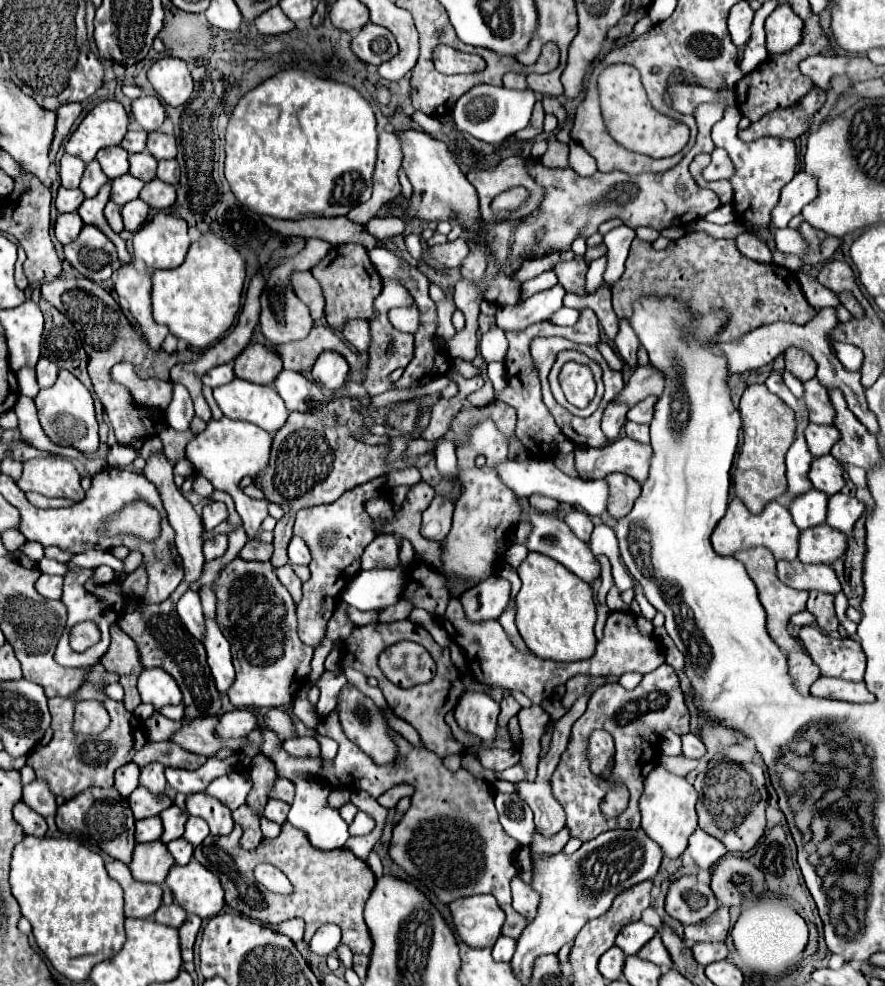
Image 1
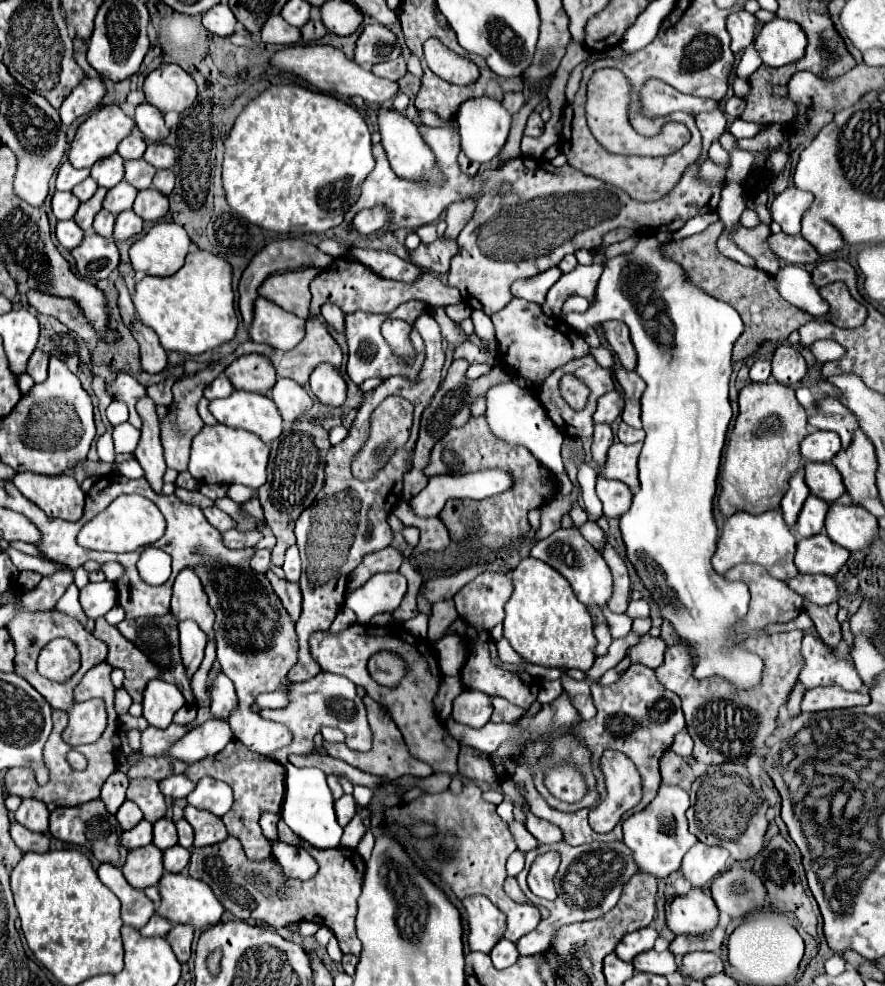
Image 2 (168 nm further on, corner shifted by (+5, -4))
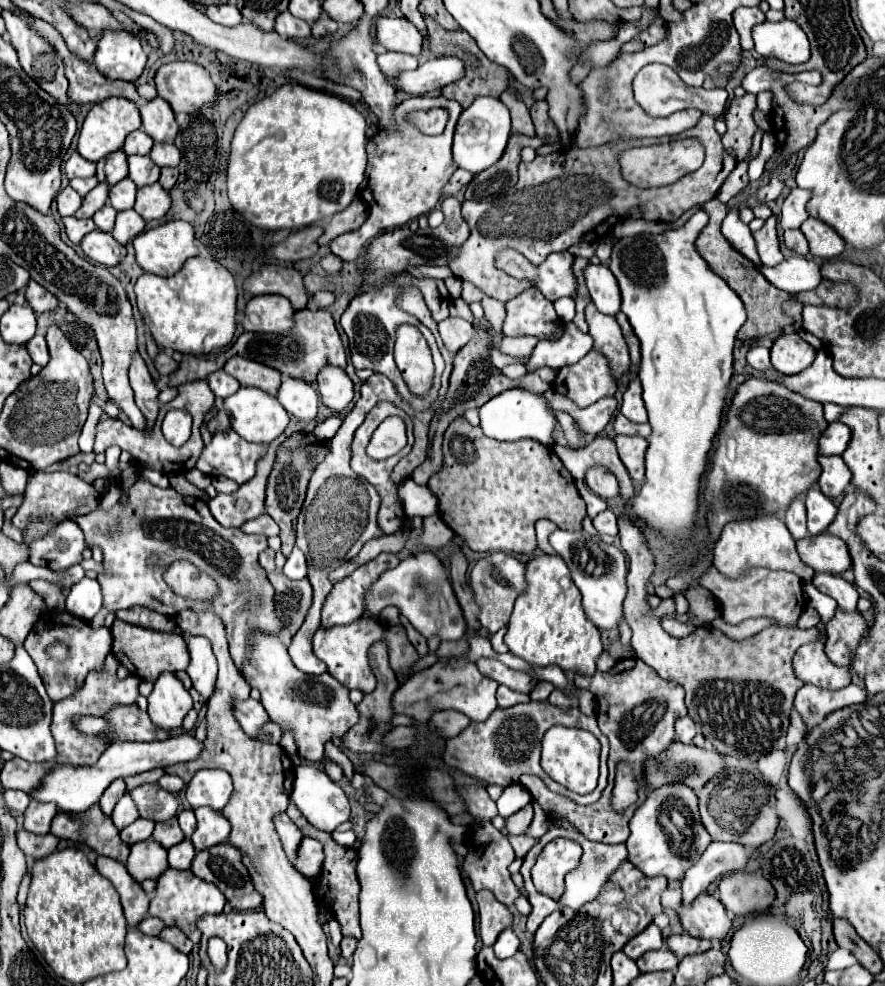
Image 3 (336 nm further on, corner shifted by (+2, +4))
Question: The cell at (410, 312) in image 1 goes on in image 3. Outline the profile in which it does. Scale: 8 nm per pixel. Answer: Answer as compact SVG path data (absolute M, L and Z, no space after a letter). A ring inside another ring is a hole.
M412 325L398 327L394 359L410 393L426 397L434 379L434 363L430 347L416 327Z

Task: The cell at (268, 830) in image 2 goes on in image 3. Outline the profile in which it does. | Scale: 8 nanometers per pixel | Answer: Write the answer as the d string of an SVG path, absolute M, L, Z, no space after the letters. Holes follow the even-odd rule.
M280 813L274 817L274 825L276 825L276 831L280 835L280 841L284 845L284 851L290 859L290 863L294 865L294 859L296 859L296 851L300 847L300 841L302 841L302 833L300 829L290 821L290 817L286 813Z

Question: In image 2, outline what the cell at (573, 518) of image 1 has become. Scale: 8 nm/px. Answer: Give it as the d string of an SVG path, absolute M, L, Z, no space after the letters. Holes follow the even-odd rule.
M587 521L587 523L583 523L583 525L579 527L579 531L581 531L581 535L583 535L595 549L601 547L601 543L603 543L603 531L597 527L595 521Z

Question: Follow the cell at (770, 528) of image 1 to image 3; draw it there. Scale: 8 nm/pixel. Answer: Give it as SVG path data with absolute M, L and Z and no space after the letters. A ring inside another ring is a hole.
M762 515L750 521L732 521L722 529L722 535L714 547L714 567L724 577L740 577L744 571L754 567L766 567L772 571L792 571L804 581L810 581L814 577L814 571L802 563L802 559L796 553L796 543L786 529L784 521L776 515Z

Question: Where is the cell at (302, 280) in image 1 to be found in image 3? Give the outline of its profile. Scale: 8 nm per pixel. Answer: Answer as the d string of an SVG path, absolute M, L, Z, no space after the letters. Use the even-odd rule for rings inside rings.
M262 265L256 273L252 273L244 281L244 293L248 293L250 297L266 293L284 295L296 311L304 309L308 303L302 275L292 267L280 267L280 265Z

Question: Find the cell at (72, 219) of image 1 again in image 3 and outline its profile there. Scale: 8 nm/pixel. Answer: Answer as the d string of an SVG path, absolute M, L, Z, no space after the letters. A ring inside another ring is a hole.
M64 217L62 223L64 223L64 227L66 227L66 235L68 235L68 239L70 239L74 245L78 245L78 243L84 239L84 235L86 235L88 231L94 231L94 229L96 229L96 225L94 225L92 219Z

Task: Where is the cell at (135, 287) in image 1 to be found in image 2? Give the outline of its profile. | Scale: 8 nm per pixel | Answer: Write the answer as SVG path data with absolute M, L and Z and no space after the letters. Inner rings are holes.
M137 317L131 323L131 333L141 347L141 367L147 373L163 371L167 367L167 353L165 353L165 349L161 349L157 335L153 335L149 327L141 325L141 321Z

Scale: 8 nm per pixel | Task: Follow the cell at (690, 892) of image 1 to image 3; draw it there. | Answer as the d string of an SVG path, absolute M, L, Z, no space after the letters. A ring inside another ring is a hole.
M702 893L692 907L680 907L678 911L682 927L698 939L718 939L722 941L732 927L724 905L710 893Z

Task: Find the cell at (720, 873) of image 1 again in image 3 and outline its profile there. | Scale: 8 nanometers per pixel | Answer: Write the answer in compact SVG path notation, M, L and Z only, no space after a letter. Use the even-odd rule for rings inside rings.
M730 873L720 879L720 901L734 915L750 915L768 911L776 891L768 879L754 873Z

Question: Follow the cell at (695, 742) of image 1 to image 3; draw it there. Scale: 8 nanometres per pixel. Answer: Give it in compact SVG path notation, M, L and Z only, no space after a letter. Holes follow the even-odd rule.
M686 715L686 717L680 717L676 721L676 741L682 741L682 743L692 743L694 735L696 735L698 727L696 723Z

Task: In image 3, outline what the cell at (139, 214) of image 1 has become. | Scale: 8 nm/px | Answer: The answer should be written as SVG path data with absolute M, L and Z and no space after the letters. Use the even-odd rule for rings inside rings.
M128 209L128 211L118 213L112 235L120 245L126 245L130 239L140 235L144 231L144 227L146 227L144 219L134 209Z

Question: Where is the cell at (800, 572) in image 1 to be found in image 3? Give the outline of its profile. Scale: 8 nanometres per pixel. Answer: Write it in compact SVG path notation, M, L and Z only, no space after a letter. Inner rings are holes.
M818 573L812 581L814 581L818 591L836 599L836 603L842 611L846 611L846 613L856 613L858 611L860 595L856 591L856 585L848 583L840 575L828 575L828 573Z

